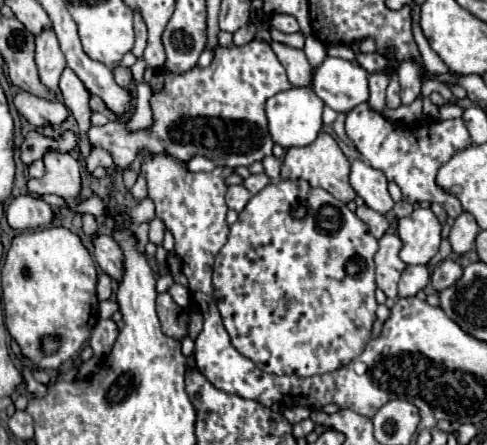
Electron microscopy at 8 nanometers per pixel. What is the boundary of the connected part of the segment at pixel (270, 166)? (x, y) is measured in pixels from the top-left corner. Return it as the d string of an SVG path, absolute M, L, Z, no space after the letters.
M270 155L270 157L266 157L264 161L262 161L262 165L264 165L264 173L272 179L272 181L278 181L280 179L280 159L276 159L274 155Z

